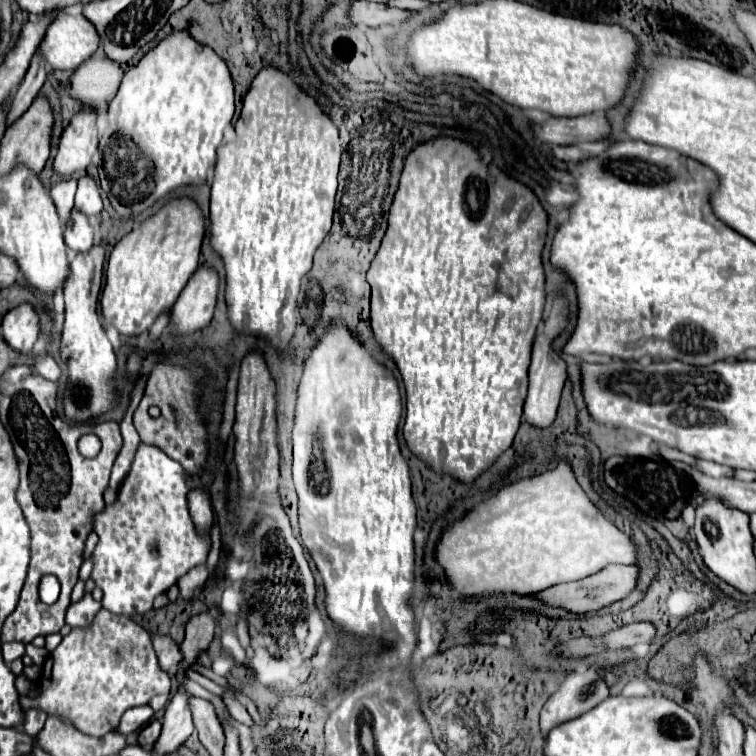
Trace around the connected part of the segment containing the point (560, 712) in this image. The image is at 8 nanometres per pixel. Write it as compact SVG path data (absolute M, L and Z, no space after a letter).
M588 668L586 672L570 672L558 692L554 692L540 712L540 732L546 738L548 732L568 720L586 714L608 696L608 686Z

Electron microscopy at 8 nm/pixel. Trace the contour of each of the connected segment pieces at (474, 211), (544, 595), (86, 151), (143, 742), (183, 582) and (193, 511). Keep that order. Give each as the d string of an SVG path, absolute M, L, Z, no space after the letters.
M438 136L428 142L422 142L410 150L404 162L404 170L400 176L400 186L394 194L388 230L382 238L382 244L370 264L368 284L372 286L372 310L370 322L380 346L394 358L404 386L406 386L406 420L404 420L404 438L408 448L426 460L436 472L450 474L462 482L472 482L478 474L484 472L492 464L492 460L512 444L516 430L520 426L522 404L528 388L528 366L532 342L536 336L536 328L542 322L542 312L546 304L546 274L542 266L542 250L548 232L548 214L542 208L536 194L510 178L496 166L486 166L478 154L478 146L460 138Z
M608 564L606 568L602 568L600 572L592 574L592 576L586 576L582 580L576 580L576 582L566 582L566 584L556 584L556 586L550 586L542 592L536 592L532 594L532 598L552 606L552 608L562 608L566 612L572 612L572 614L594 614L622 598L626 598L628 594L632 594L632 590L636 588L638 584L638 566L624 566L624 564Z
M82 108L64 128L54 160L54 168L62 178L70 178L76 172L86 170L86 166L92 162L92 156L98 150L96 118L98 116L94 110Z
M154 718L154 720L138 734L138 746L142 746L142 748L148 750L148 748L158 740L160 730L162 730L162 724L160 724L160 720Z
M200 564L192 570L188 570L180 580L178 580L178 586L180 586L180 596L182 598L190 598L190 594L194 594L196 588L200 588L200 584L204 584L204 580L210 576L210 570L206 564Z
M204 490L188 492L188 512L198 534L206 534L212 528L212 508Z

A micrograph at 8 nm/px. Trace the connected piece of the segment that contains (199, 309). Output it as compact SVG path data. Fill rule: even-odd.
M200 266L194 272L194 276L184 286L182 294L172 306L172 326L176 334L194 332L210 324L218 288L220 288L220 276L214 268Z

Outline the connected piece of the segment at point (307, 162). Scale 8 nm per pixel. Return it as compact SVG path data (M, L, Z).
M264 66L252 80L250 90L244 98L244 106L240 112L240 118L236 122L236 140L222 144L218 148L218 164L212 180L212 198L210 198L210 222L212 222L212 248L222 256L224 266L226 266L226 302L228 302L228 316L232 326L238 332L246 334L256 334L266 340L270 340L276 348L286 348L290 338L294 336L296 330L296 298L300 292L300 282L304 274L310 272L312 268L312 256L316 248L322 244L326 234L330 232L332 226L332 214L334 214L334 198L336 198L336 188L338 188L338 166L340 166L340 154L342 146L338 140L338 128L332 124L330 116L324 114L320 104L308 96L290 74L284 74L276 66Z

